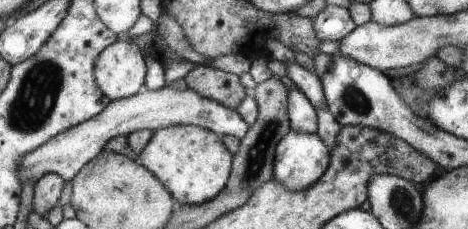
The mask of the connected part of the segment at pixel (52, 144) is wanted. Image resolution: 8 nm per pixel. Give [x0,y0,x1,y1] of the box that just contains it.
[19,86,248,186]

